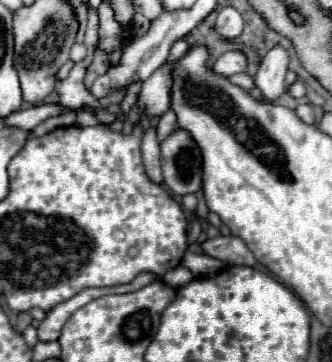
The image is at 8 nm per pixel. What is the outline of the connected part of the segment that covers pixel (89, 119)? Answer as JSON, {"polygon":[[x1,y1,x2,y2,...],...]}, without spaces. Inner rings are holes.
{"polygon":[[79,112,79,114,77,114,77,120,75,120,73,126,85,128,85,126,99,126,99,124,103,124,103,122,97,120,93,114,89,114,89,112]]}

